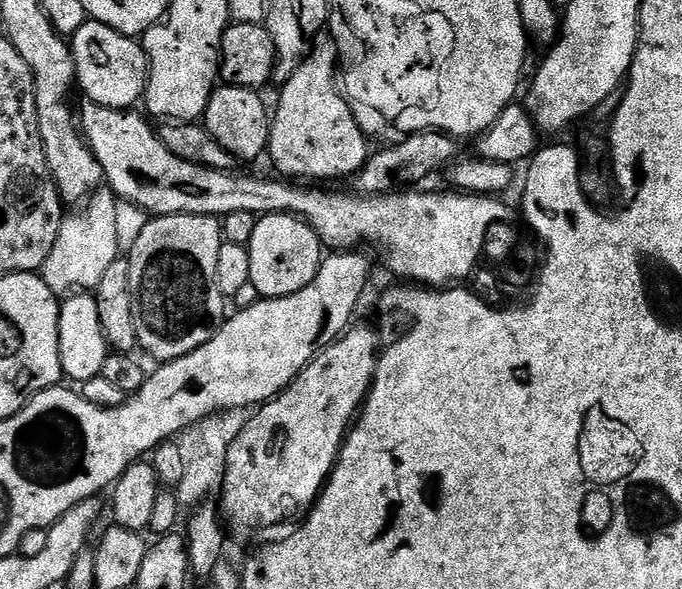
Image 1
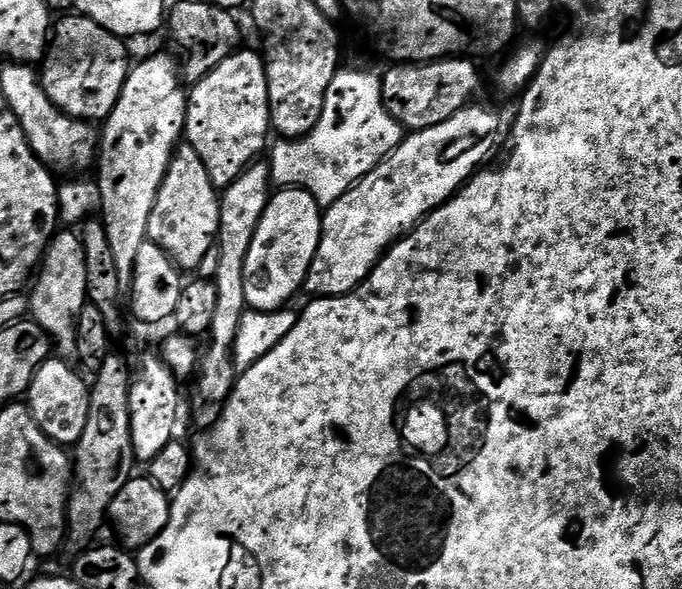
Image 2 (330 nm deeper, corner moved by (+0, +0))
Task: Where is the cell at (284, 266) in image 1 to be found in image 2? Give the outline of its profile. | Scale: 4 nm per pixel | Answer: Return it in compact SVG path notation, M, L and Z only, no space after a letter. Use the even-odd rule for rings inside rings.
M280 188L266 206L266 214L262 214L262 222L258 222L258 230L254 230L254 242L250 242L250 254L246 254L246 302L249 309L257 312L275 312L283 309L284 304L297 291L304 287L304 279L310 270L310 262L314 262L314 254L320 241L320 221L322 209L317 200L301 188Z

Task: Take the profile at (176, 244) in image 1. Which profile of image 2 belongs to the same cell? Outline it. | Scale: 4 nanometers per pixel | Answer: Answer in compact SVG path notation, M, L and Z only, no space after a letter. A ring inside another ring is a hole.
M187 142L177 147L162 190L158 190L158 202L154 202L154 214L150 214L148 239L162 246L176 261L181 270L196 270L211 247L216 246L220 225L220 192L210 182L202 158Z

